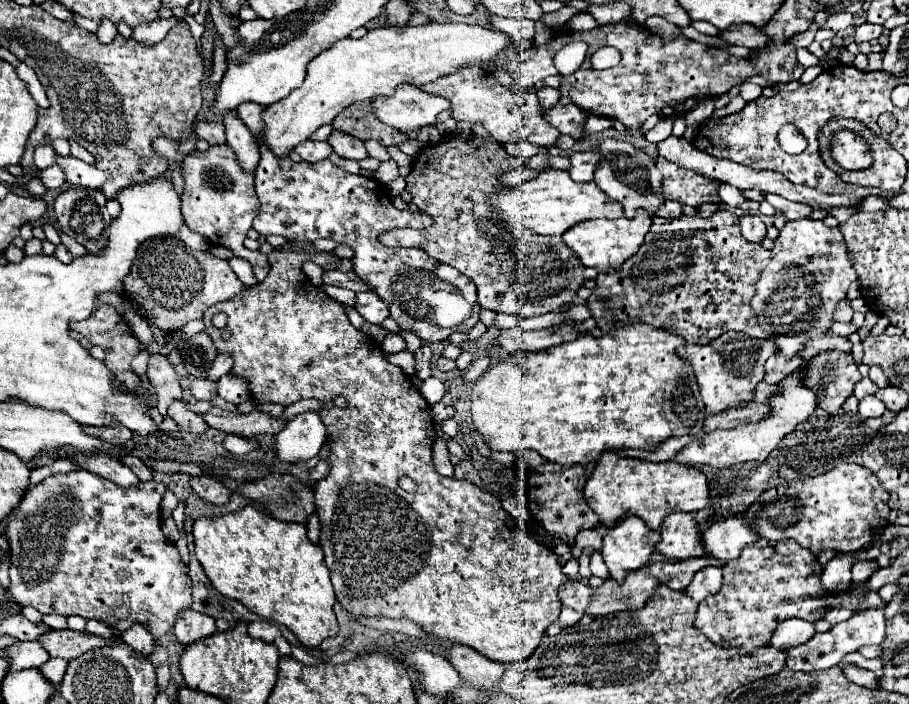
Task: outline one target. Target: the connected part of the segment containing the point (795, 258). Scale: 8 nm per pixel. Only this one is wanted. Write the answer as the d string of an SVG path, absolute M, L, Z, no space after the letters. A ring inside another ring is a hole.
M802 217L788 221L776 237L772 261L756 283L752 309L758 315L758 323L764 329L768 325L778 335L774 339L778 353L796 355L810 337L818 337L830 329L836 303L846 299L852 281L856 281L856 271L848 261L840 229L830 229L822 221Z

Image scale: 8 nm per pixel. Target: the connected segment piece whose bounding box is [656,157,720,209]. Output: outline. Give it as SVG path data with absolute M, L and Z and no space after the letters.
M664 157L656 159L656 167L664 175L664 197L680 201L682 205L700 209L704 203L720 203L718 181L700 175L698 171L684 169Z

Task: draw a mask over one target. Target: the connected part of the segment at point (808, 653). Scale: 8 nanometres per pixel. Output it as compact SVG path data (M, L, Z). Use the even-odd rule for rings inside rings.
M882 609L856 611L854 617L850 617L844 623L834 625L828 633L816 633L808 643L790 649L786 667L792 669L792 671L804 671L804 673L836 667L846 653L852 653L852 651L856 651L864 645L880 645L880 641L884 639L884 627L886 627L886 621L884 621L884 611Z

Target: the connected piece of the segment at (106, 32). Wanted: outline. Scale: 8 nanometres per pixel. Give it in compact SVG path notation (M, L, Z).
M100 21L98 23L98 31L96 31L96 35L98 35L98 39L100 39L100 43L108 43L108 41L112 41L112 37L116 37L116 25L112 23L112 21Z

